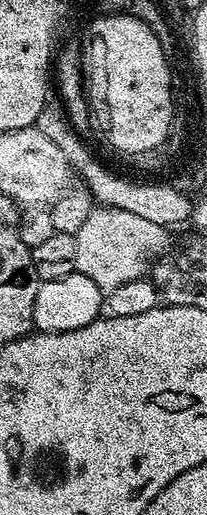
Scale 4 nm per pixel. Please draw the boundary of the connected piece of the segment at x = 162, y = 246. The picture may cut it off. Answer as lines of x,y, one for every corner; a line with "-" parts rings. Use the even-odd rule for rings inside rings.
93,206
75,235
75,270
92,279
104,293
117,289
147,274
146,259
154,261
167,252
166,235
167,228
139,217
137,213
128,213
115,207

